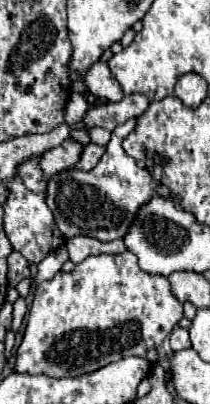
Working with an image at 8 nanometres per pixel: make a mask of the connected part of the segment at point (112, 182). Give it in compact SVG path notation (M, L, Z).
M128 119L126 123L116 127L106 147L106 153L102 155L100 163L92 171L82 173L78 169L70 169L54 175L48 181L46 203L52 209L64 237L88 235L104 243L124 237L130 225L134 223L138 209L148 201L152 201L154 197L160 197L160 193L156 191L160 183L150 175L148 169L138 167L136 161L124 155L122 151L120 145L122 133L128 133L134 127L136 127L136 119Z

